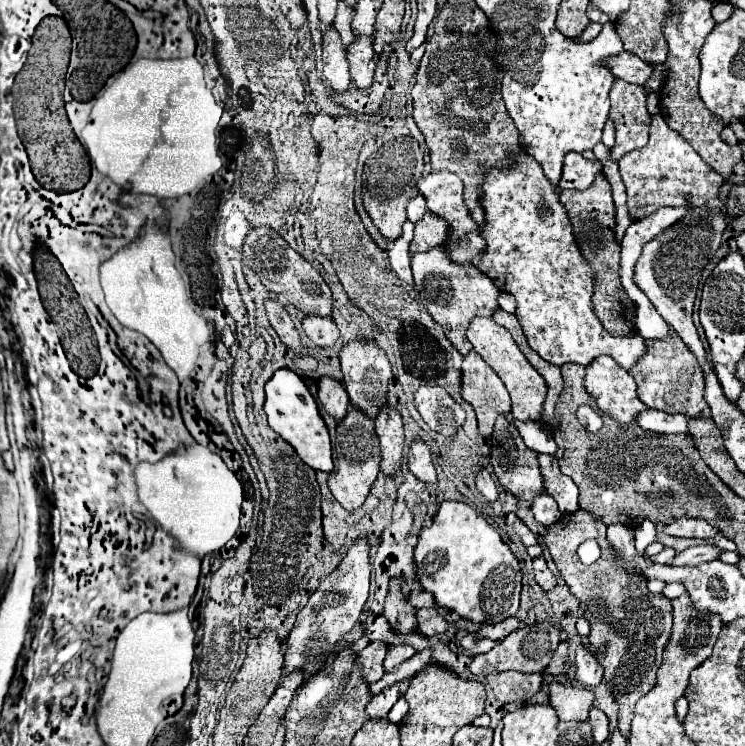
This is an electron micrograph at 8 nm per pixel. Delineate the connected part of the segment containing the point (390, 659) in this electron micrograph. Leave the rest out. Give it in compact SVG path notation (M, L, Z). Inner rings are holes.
M412 648L412 650L388 650L388 654L386 654L386 658L384 658L384 668L386 668L386 672L390 672L390 670L392 670L394 666L398 666L400 662L408 660L414 652L416 652L414 648Z

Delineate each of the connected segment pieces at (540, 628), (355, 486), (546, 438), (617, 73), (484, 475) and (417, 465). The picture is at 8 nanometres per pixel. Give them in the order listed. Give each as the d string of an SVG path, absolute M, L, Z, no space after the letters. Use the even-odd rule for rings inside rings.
M536 622L532 626L524 626L508 634L502 642L498 642L490 652L478 654L472 664L470 672L474 676L486 676L490 672L506 672L506 670L516 670L516 672L544 672L548 666L556 646L560 642L560 630L552 626L550 622Z
M354 406L348 408L346 416L336 426L336 454L338 454L338 470L332 472L328 486L330 486L332 496L346 510L354 512L364 504L364 500L380 472L380 444L378 444L376 432L374 432L374 420Z
M514 422L518 432L524 438L524 444L534 450L534 452L542 452L542 454L556 454L558 446L552 438L552 430L546 424L540 422Z
M626 50L620 52L618 56L604 58L604 66L610 68L614 78L620 78L620 80L630 82L630 84L644 86L646 78L650 78L650 64L640 60L636 54L626 52Z
M480 470L480 472L478 472L476 488L478 488L478 492L484 494L484 498L486 498L488 502L494 502L494 500L498 498L498 488L496 488L496 484L494 484L494 480L492 480L492 476L490 476L488 470Z
M414 440L410 444L408 468L422 482L428 482L428 484L436 482L436 470L434 470L434 464L432 464L430 448L428 448L428 444L424 440Z

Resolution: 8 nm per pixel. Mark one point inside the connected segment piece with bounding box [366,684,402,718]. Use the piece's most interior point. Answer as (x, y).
(379, 706)

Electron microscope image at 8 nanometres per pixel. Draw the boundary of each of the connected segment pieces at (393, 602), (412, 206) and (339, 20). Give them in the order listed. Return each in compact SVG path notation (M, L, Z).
M390 578L390 588L384 604L384 616L390 626L402 634L416 632L416 610L408 604L408 598L402 594L404 578Z
M418 194L414 200L408 202L408 220L416 224L416 222L426 214L426 210L428 210L428 208L426 208L426 200Z
M338 2L338 14L336 14L334 26L340 32L340 38L342 38L344 46L350 46L350 42L354 40L354 34L352 34L352 28L350 28L352 16L354 16L354 8L348 6L346 2Z

